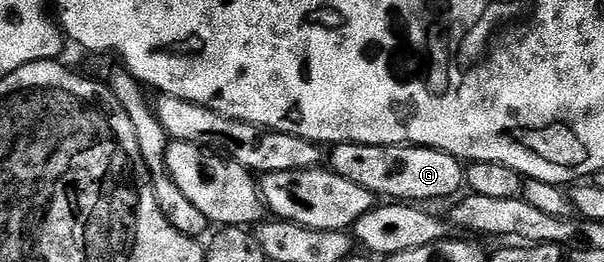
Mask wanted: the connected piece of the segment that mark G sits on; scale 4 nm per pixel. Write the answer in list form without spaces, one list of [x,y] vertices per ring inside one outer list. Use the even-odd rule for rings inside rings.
[[[337,144],[330,152],[330,171],[341,178],[349,178],[349,182],[357,182],[357,186],[365,186],[365,190],[372,192],[376,198],[386,198],[391,202],[427,202],[423,200],[458,197],[465,188],[464,161],[436,148],[410,144]]]

